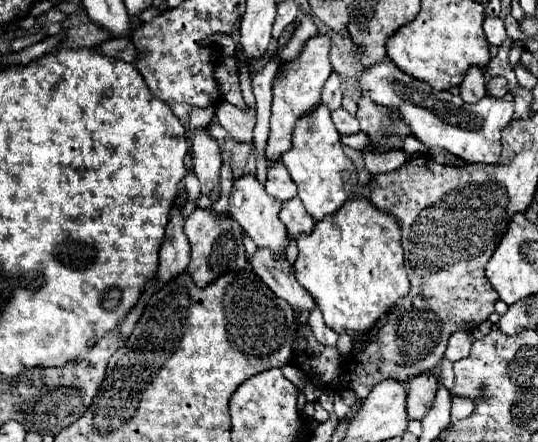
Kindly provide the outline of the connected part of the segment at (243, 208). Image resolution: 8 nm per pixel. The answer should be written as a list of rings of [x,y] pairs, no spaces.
[[[241,175],[229,193],[229,213],[231,217],[243,227],[243,231],[255,241],[257,247],[269,247],[275,255],[281,255],[285,251],[285,245],[289,243],[287,229],[279,221],[277,213],[281,211],[281,201],[267,195],[265,187],[257,181],[255,175]]]

